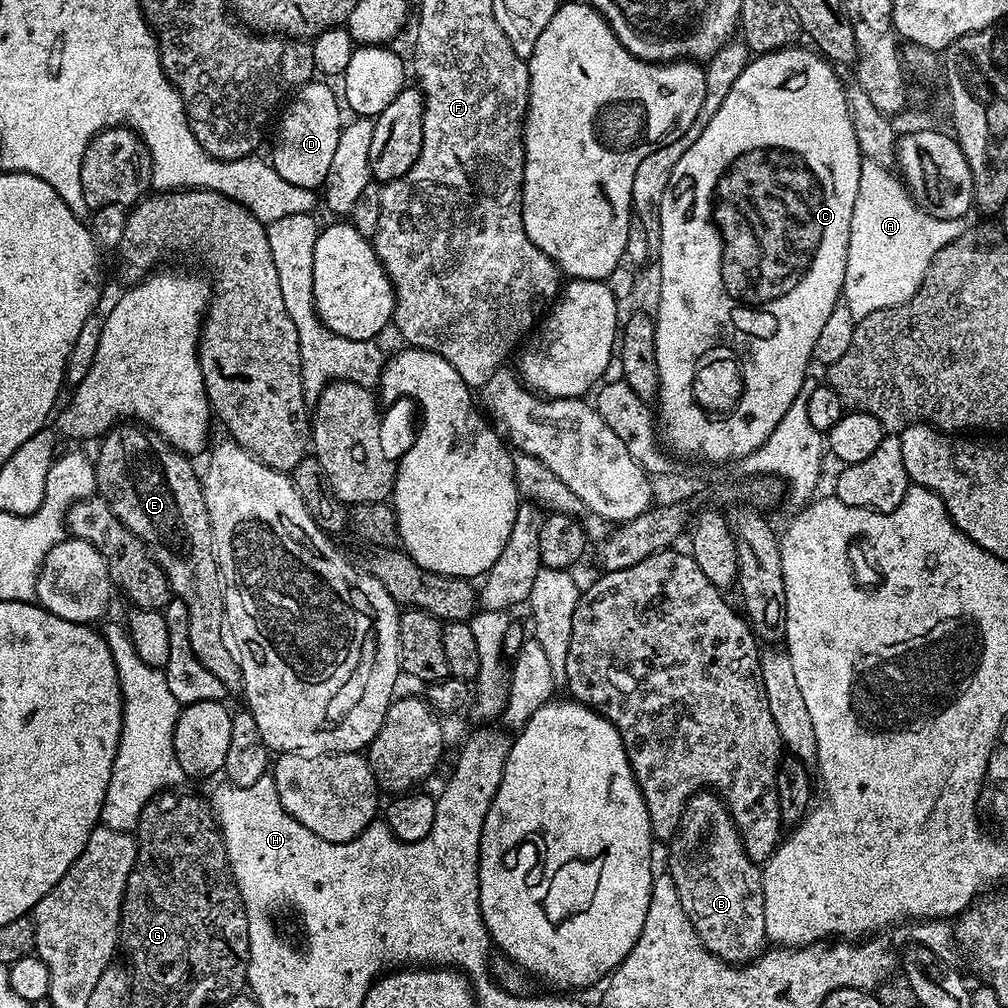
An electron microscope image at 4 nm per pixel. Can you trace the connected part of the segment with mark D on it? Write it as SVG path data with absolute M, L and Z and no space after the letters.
M312 80L296 90L283 109L270 163L275 171L303 189L319 189L329 173L331 159L344 125L333 90L322 80Z

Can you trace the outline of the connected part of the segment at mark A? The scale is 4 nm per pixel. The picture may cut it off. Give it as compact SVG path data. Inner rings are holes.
M871 158L861 159L858 198L854 198L854 214L850 218L850 242L842 303L857 321L866 318L866 314L874 314L874 310L897 308L899 304L905 304L922 286L924 275L938 250L942 250L942 246L950 246L954 238L966 234L966 230L973 228L976 223L977 217L972 214L958 218L934 218L917 206L905 188L903 179L892 168L882 166L882 162L874 162Z

